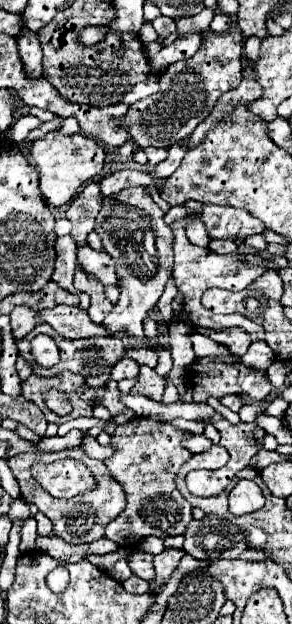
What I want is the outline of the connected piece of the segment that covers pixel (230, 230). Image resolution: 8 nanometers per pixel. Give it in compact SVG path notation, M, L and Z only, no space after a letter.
M209 204L209 206L203 206L201 214L211 238L243 240L245 236L261 234L265 230L261 220L249 216L249 212L245 210Z

